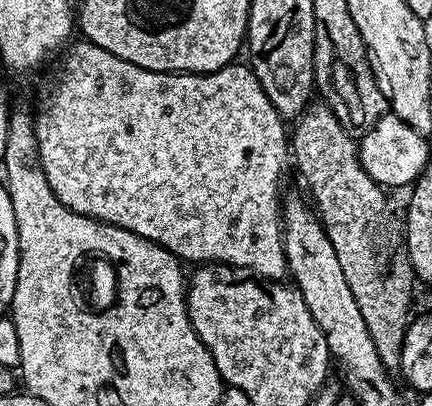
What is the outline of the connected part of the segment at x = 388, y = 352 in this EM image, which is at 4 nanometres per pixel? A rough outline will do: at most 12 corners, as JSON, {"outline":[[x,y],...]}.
{"outline":[[309,102],[294,167],[384,370],[414,272],[353,132]]}

